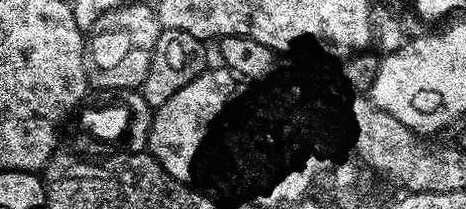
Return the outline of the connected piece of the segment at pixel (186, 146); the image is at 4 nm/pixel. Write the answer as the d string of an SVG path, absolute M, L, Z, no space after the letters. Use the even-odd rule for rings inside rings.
M228 68L213 69L206 69L205 73L191 80L187 88L179 88L179 92L175 92L167 104L156 107L148 149L172 178L189 180L193 154L201 150L201 142L205 142L205 130L209 130L209 126L205 126L205 118L217 118L217 114L221 114L221 106L229 106L229 98L233 98L233 71Z

